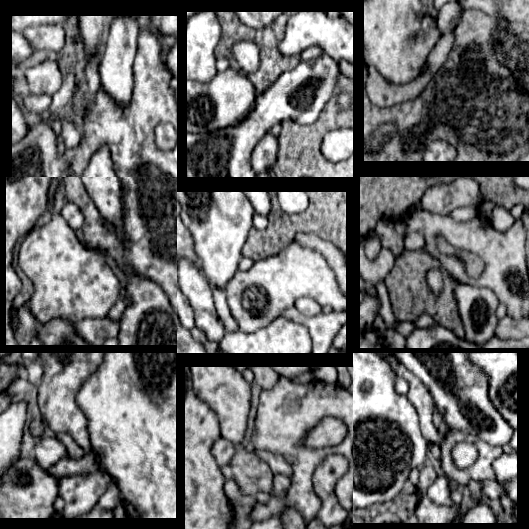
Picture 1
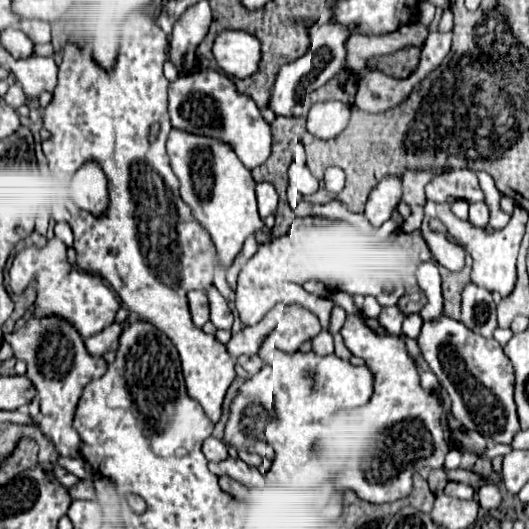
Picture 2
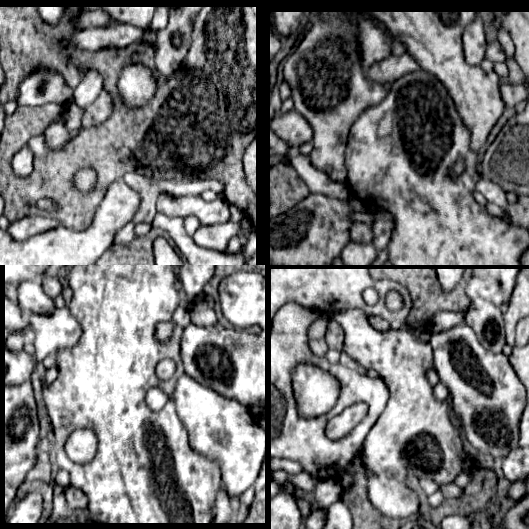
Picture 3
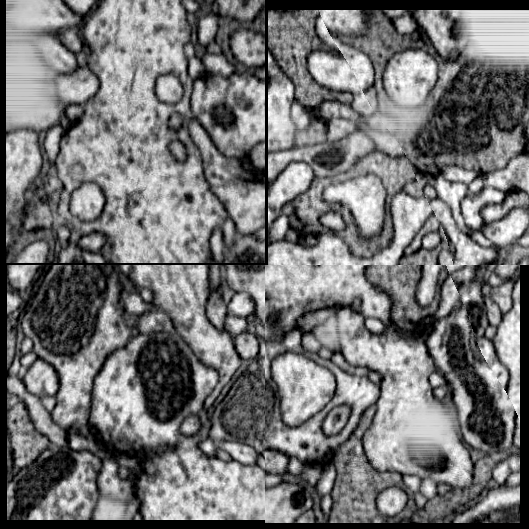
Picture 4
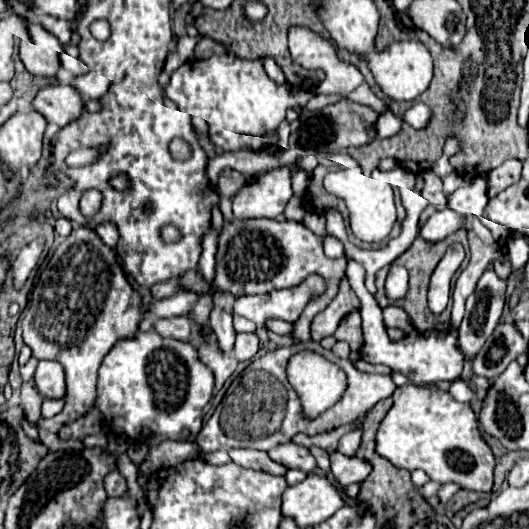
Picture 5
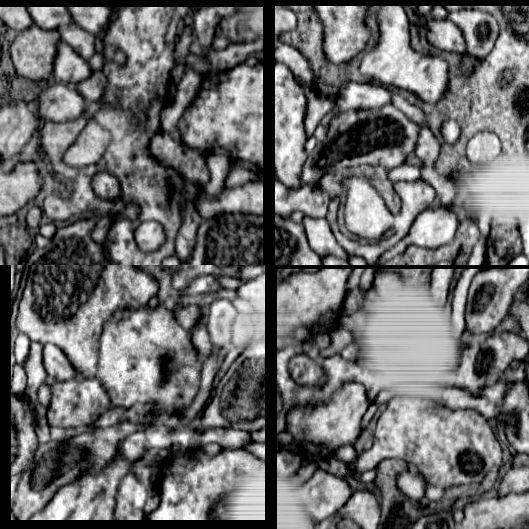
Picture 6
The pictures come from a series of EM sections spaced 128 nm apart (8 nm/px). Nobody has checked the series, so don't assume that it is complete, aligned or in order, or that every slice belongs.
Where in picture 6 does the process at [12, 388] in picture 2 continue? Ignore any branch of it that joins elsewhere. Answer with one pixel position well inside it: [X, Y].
[56, 364]

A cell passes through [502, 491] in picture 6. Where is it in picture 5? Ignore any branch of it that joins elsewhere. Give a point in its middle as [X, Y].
[524, 471]

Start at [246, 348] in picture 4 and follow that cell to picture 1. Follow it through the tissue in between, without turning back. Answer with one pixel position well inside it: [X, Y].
[265, 376]

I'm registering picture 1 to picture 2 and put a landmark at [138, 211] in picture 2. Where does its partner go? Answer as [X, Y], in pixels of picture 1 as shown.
[144, 193]

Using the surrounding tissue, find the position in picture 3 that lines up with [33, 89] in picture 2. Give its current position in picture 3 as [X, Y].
[39, 337]

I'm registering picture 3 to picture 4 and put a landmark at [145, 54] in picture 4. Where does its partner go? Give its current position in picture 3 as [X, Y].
[139, 303]

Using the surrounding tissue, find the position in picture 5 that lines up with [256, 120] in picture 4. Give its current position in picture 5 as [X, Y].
[232, 106]

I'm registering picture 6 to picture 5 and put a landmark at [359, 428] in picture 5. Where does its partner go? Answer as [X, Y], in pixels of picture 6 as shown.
[358, 427]

